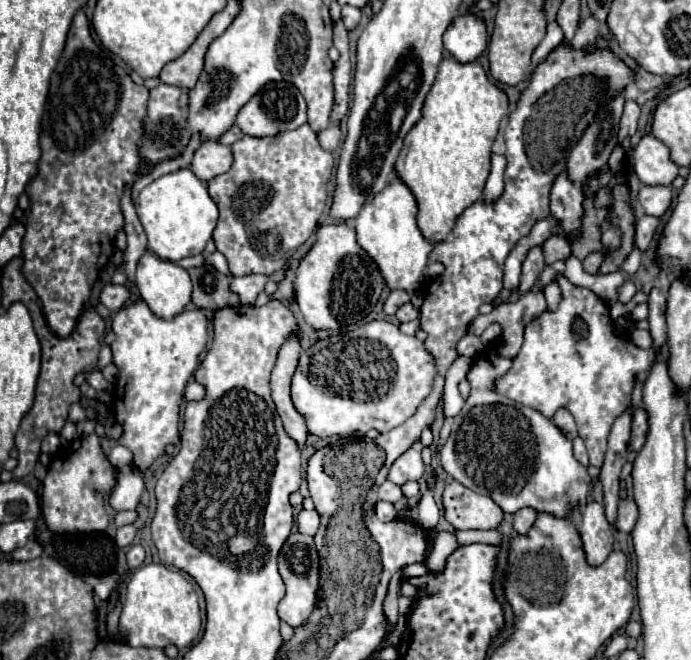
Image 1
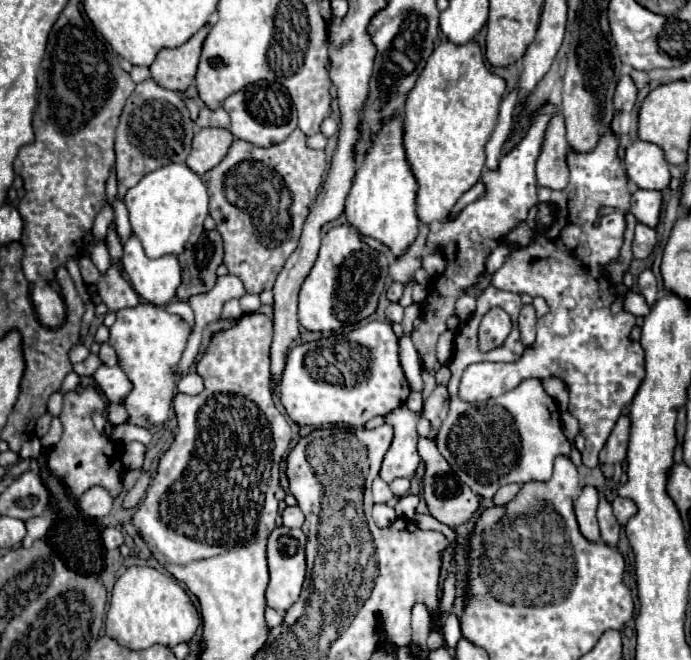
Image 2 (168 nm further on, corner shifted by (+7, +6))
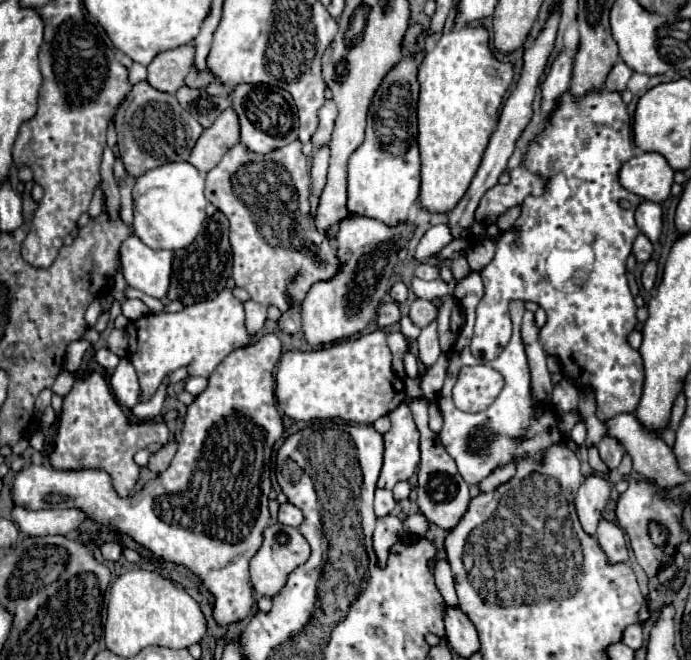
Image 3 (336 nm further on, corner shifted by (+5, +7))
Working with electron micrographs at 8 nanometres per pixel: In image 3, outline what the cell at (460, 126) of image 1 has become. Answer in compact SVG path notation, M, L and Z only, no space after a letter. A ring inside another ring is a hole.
M455 27L453 31L445 33L437 45L425 55L421 67L419 67L419 85L421 85L421 91L419 91L419 101L417 101L417 127L419 127L419 135L417 135L417 145L419 145L419 153L421 153L421 207L429 213L449 213L457 203L459 199L465 195L465 191L469 189L469 183L471 179L475 177L475 171L483 159L483 153L487 149L487 143L489 143L489 137L491 133L495 131L497 127L497 119L499 119L499 109L501 109L501 103L503 103L503 97L513 81L513 67L507 65L507 63L501 63L497 61L493 55L491 55L491 49L489 49L489 33L483 29L483 27Z

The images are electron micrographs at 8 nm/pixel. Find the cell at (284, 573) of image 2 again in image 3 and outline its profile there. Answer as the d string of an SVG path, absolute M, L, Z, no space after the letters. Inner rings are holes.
M275 523L275 525L269 525L263 533L263 545L261 549L257 551L257 555L251 559L251 581L253 581L253 587L259 595L265 595L265 597L275 597L289 573L293 569L297 569L299 565L303 565L307 559L309 559L309 543L305 541L305 537L299 533L299 529L295 527L285 527L281 523Z

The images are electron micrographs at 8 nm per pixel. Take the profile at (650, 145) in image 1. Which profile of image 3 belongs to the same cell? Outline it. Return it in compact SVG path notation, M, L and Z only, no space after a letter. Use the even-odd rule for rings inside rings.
M641 153L631 157L619 173L621 185L647 201L661 203L669 197L673 185L673 169L659 153Z

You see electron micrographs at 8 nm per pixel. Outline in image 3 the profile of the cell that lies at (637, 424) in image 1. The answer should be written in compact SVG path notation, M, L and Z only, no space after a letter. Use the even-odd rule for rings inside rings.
M609 435L601 439L597 449L599 449L599 455L601 455L603 463L609 469L617 469L621 459L623 459L623 455L625 455L625 449L621 447L621 443L617 443L617 439L609 439Z

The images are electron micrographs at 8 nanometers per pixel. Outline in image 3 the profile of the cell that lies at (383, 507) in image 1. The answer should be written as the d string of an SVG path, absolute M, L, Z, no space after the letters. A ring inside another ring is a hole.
M385 515L385 517L377 519L375 533L373 533L373 547L379 557L379 565L385 565L385 557L389 553L389 547L393 543L401 541L403 535L405 535L405 531L403 531L403 523L399 521L399 517Z

